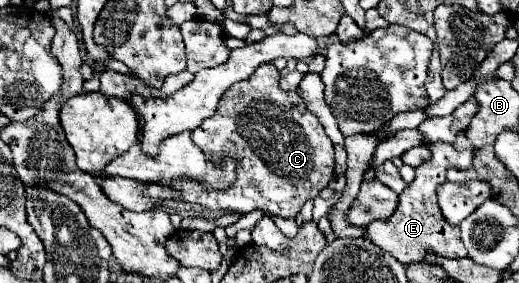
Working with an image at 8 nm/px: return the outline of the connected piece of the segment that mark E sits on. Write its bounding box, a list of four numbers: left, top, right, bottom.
[367,133,475,263]

